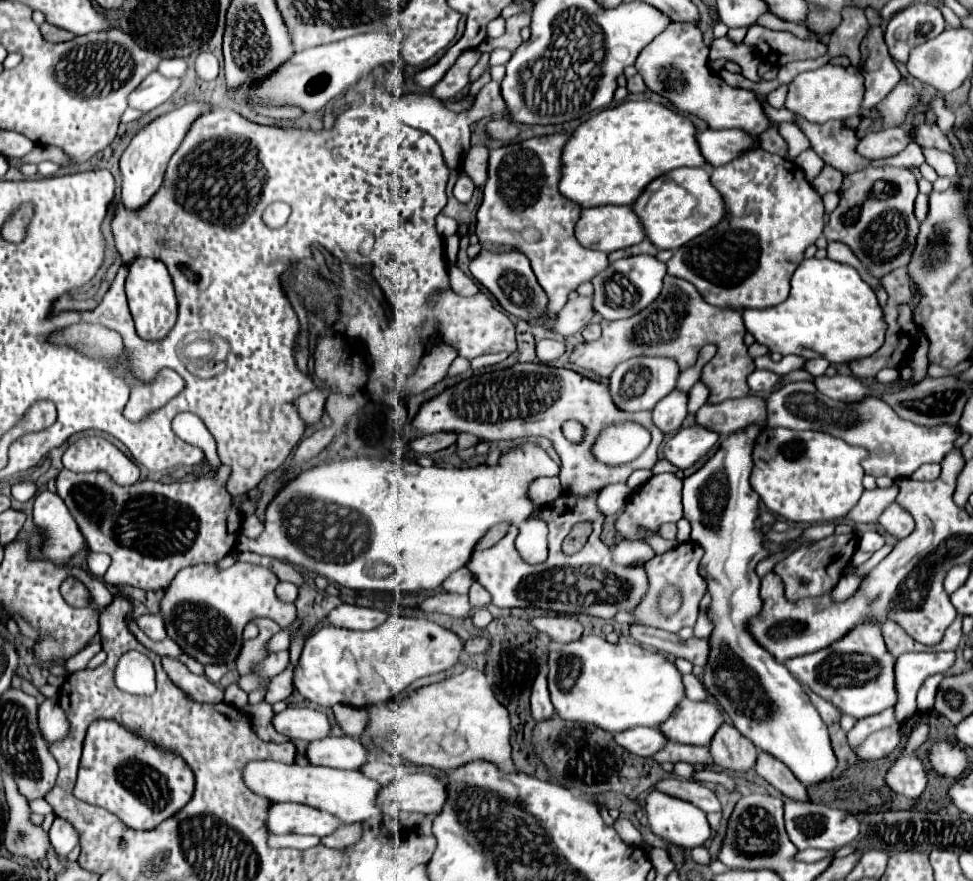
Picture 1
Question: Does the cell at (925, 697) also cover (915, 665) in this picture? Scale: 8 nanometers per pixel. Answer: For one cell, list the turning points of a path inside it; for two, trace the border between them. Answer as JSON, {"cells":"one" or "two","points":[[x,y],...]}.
{"cells":"two","points":[[919,711],[916,706],[916,696],[925,679],[936,674],[945,675]]}

